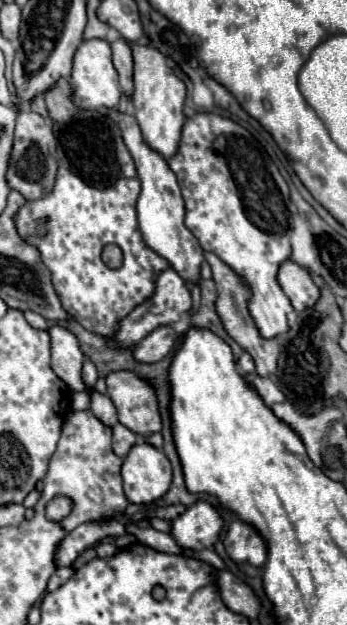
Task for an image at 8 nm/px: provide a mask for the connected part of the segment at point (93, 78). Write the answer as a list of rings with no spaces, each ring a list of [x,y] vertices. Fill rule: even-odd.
[[[83,40],[81,46],[75,52],[73,58],[73,70],[69,76],[69,82],[73,84],[73,102],[79,108],[85,110],[97,110],[97,108],[113,108],[119,104],[121,98],[121,88],[119,88],[119,78],[117,70],[111,60],[111,46],[105,40]]]

